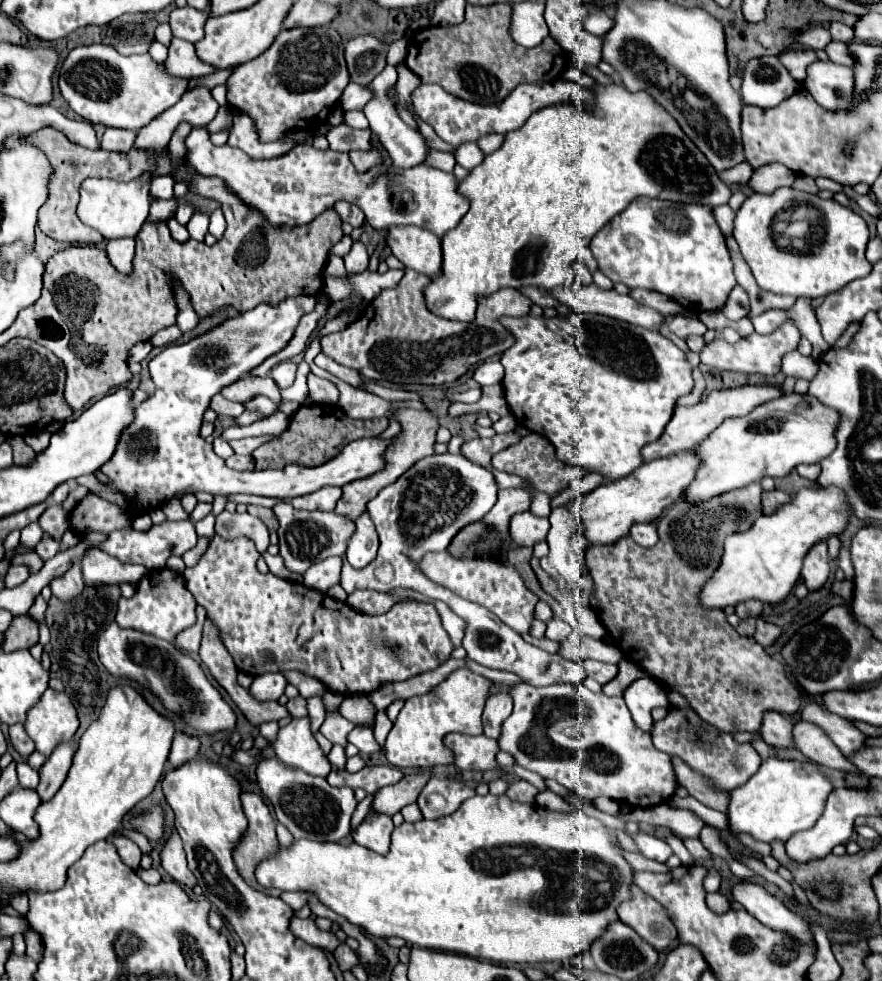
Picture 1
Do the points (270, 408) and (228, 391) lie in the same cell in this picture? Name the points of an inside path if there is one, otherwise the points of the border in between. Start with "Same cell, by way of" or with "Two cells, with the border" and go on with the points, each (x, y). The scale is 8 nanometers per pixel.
Two cells, with the border (245, 405), (246, 403), (252, 401), (254, 398), (258, 396), (268, 397), (268, 399), (271, 399), (273, 402), (275, 402), (275, 404), (279, 404)

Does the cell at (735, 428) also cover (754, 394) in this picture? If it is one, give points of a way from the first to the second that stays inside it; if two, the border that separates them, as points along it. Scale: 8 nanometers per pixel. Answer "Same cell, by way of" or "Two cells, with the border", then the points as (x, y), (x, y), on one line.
Two cells, with the border (695, 449), (725, 420), (745, 417), (756, 407), (762, 405), (762, 403), (783, 395)

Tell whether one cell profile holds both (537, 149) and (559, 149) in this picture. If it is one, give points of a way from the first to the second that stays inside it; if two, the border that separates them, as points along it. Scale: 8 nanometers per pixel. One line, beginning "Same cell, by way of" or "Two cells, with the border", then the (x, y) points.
Same cell, by way of (547, 153)

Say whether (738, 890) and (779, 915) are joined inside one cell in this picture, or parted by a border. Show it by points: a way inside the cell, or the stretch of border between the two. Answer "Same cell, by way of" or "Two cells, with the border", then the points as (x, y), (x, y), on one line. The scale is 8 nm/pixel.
Same cell, by way of (760, 896)

